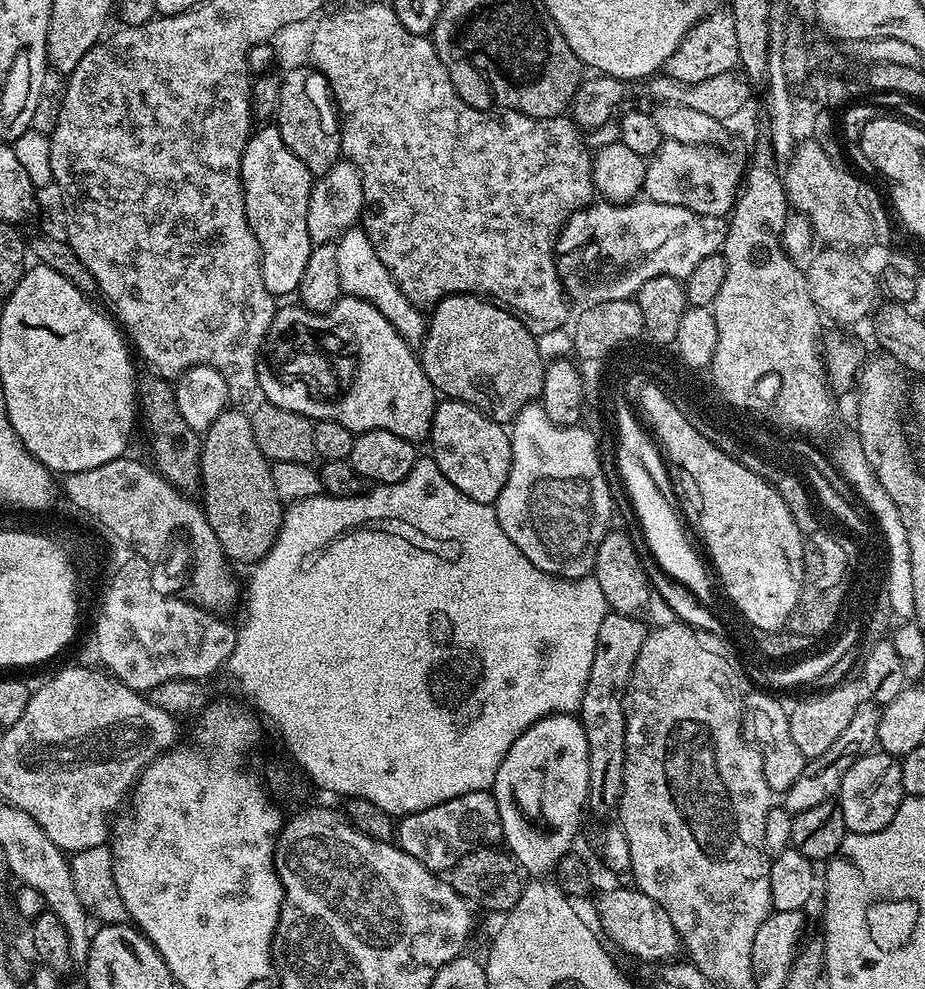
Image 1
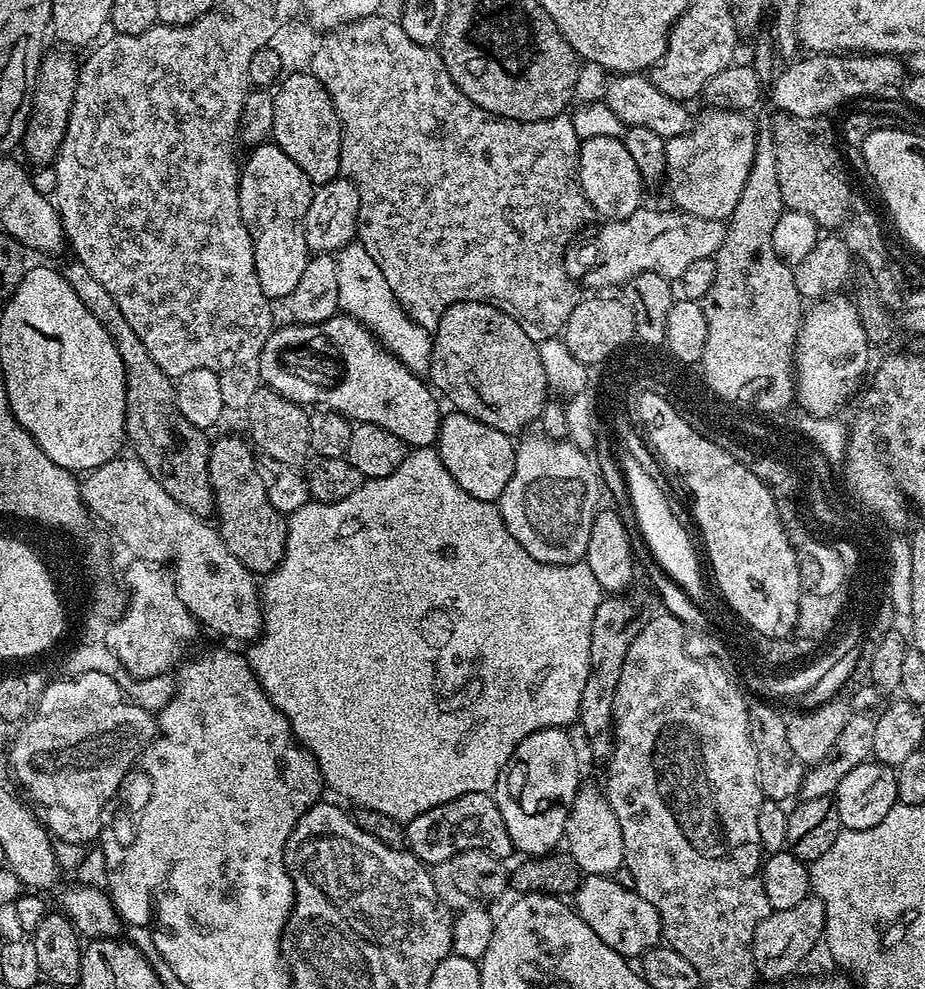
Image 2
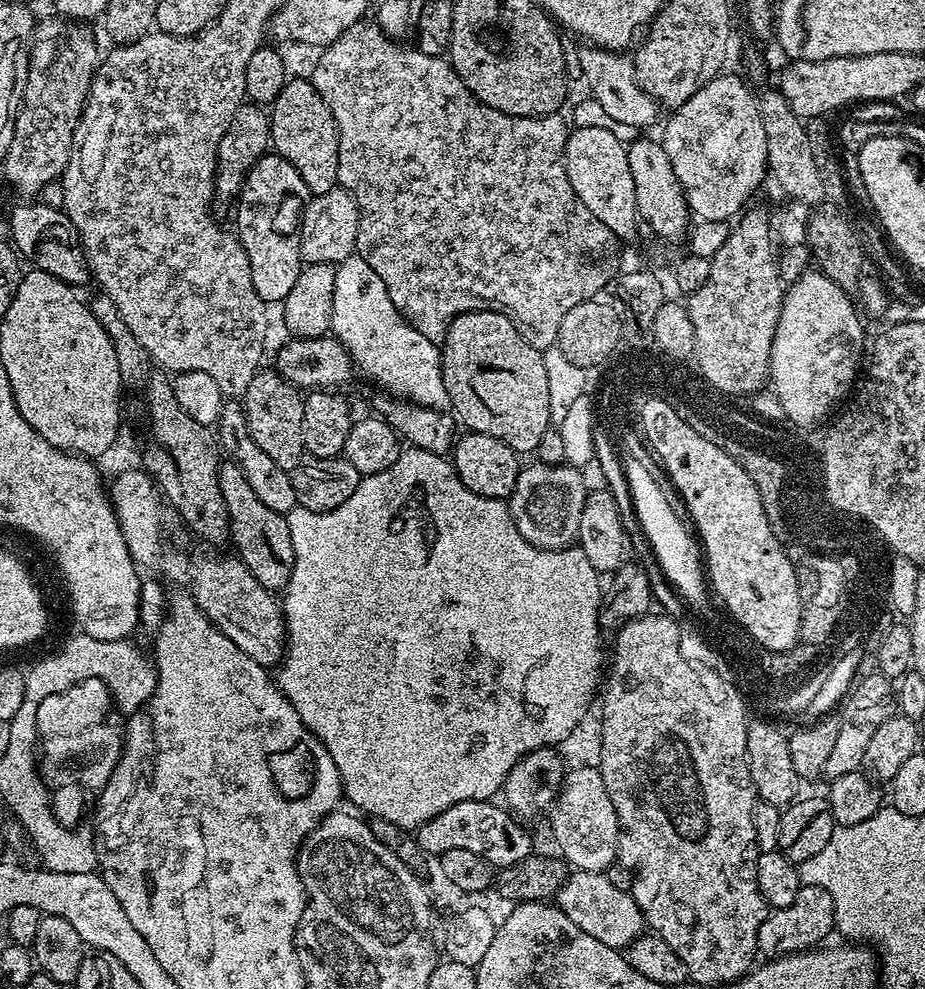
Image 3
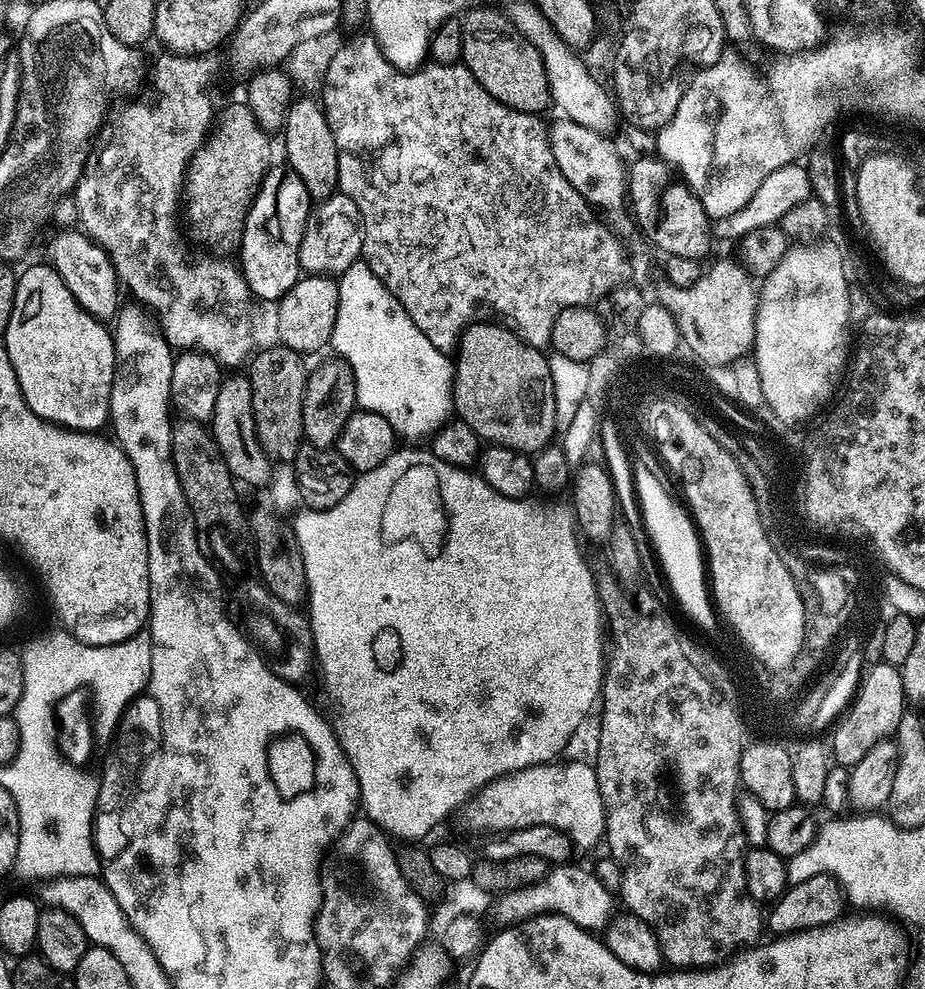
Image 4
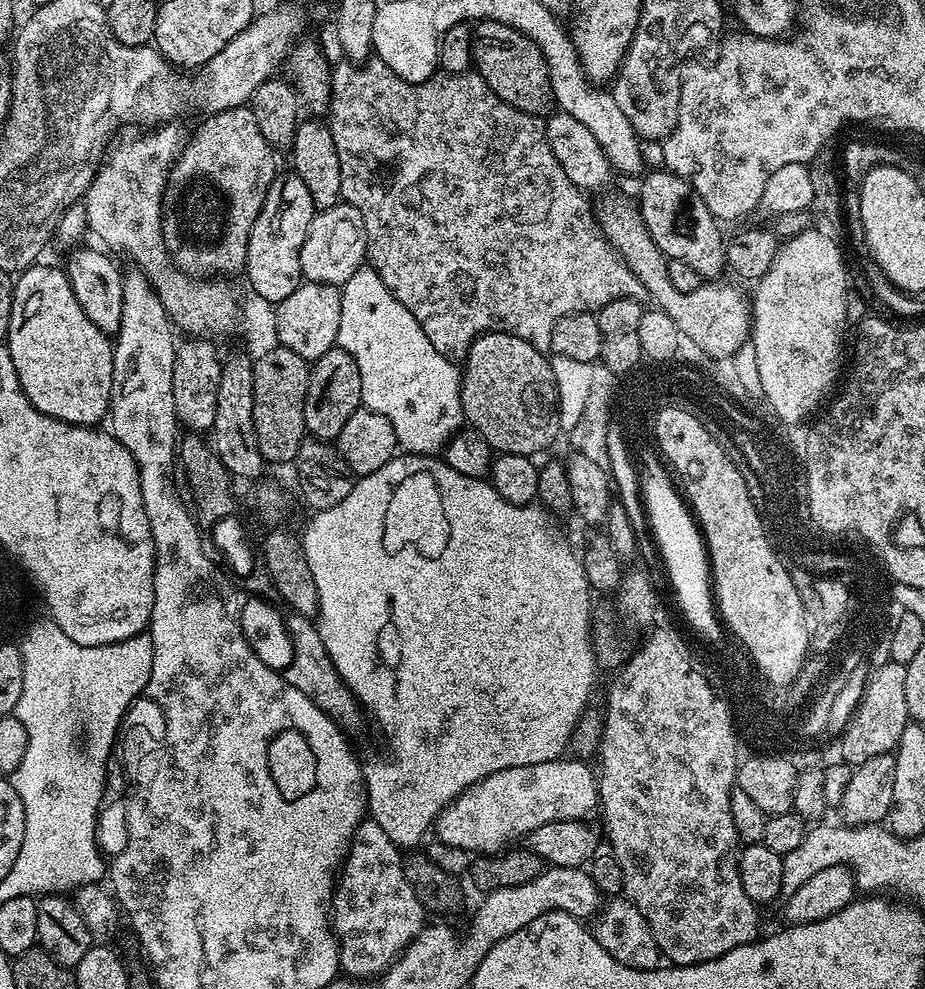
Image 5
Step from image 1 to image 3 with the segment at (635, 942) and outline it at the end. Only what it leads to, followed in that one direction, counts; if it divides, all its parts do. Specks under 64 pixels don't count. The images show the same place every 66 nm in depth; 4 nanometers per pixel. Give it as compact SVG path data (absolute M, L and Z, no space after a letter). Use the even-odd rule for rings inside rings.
M573 871L554 900L568 915L570 922L574 922L574 926L586 930L590 938L598 938L600 944L624 950L645 935L644 915L638 902L634 902L631 892L618 890L618 886L612 885L608 875L603 872Z

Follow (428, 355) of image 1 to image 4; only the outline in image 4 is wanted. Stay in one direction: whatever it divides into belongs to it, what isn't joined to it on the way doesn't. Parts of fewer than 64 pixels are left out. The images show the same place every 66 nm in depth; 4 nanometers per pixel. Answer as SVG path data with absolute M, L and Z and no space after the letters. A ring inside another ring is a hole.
M477 322L461 334L454 349L452 406L481 441L498 448L535 454L557 435L548 356L499 322Z

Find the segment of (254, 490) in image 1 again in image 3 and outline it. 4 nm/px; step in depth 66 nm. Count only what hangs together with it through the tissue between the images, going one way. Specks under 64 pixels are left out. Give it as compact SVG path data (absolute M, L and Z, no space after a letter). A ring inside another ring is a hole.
M235 462L221 463L220 485L232 527L230 540L233 545L236 543L235 555L248 567L250 574L262 582L264 588L273 594L279 593L288 587L294 566L294 542L290 538L287 515L270 510L270 506L262 503L262 498L254 494L254 486L250 486L246 474Z

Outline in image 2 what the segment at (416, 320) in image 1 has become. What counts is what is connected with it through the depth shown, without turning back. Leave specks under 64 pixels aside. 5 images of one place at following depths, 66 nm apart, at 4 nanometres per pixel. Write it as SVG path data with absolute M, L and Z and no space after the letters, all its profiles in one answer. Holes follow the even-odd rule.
M359 242L347 244L336 256L338 266L339 311L360 321L392 355L397 356L408 369L417 374L427 373L432 357L432 338L429 329L415 324L394 298L394 290L382 278L378 262L366 254Z

